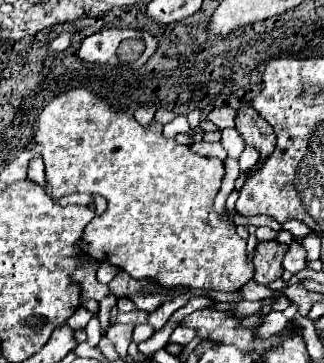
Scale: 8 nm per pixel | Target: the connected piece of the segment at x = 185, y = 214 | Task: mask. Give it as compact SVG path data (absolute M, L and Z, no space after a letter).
M86 88L68 90L64 94L52 98L52 102L44 106L44 110L38 116L38 132L36 132L36 142L42 144L42 158L44 158L44 166L46 166L46 172L48 172L48 178L46 178L48 190L50 190L50 196L54 198L54 201L58 201L62 196L76 192L98 192L98 194L102 194L108 200L108 210L102 216L96 216L88 224L86 236L82 236L84 242L86 242L84 252L88 256L96 258L98 262L110 262L110 264L126 270L132 278L152 278L152 280L160 282L162 286L168 286L168 288L170 286L188 286L188 288L206 288L206 290L220 290L220 292L240 290L254 274L254 266L246 262L246 240L242 240L236 234L236 226L232 226L230 222L220 220L220 216L212 210L212 202L214 202L214 198L216 198L216 194L220 190L220 184L222 184L224 162L220 158L204 158L204 156L192 154L188 150L188 146L180 146L180 144L176 144L176 140L164 138L162 136L162 124L152 122L150 128L142 128L134 120L132 114L126 114L124 111L102 112L101 103L106 102L100 96L96 96L90 90L86 90Z

